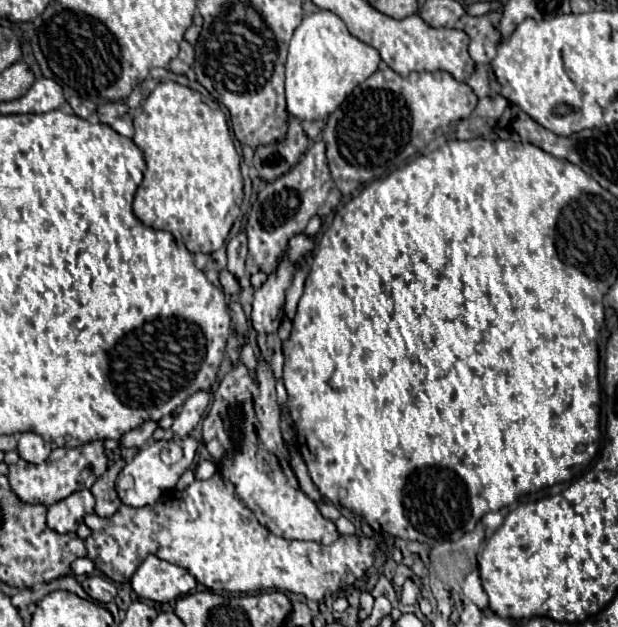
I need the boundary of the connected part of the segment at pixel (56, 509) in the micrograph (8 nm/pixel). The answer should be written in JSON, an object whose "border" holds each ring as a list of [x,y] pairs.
{"border":[[[89,489],[75,491],[47,509],[47,525],[57,533],[77,531],[85,513],[91,513],[93,507],[95,507],[95,499]]]}

